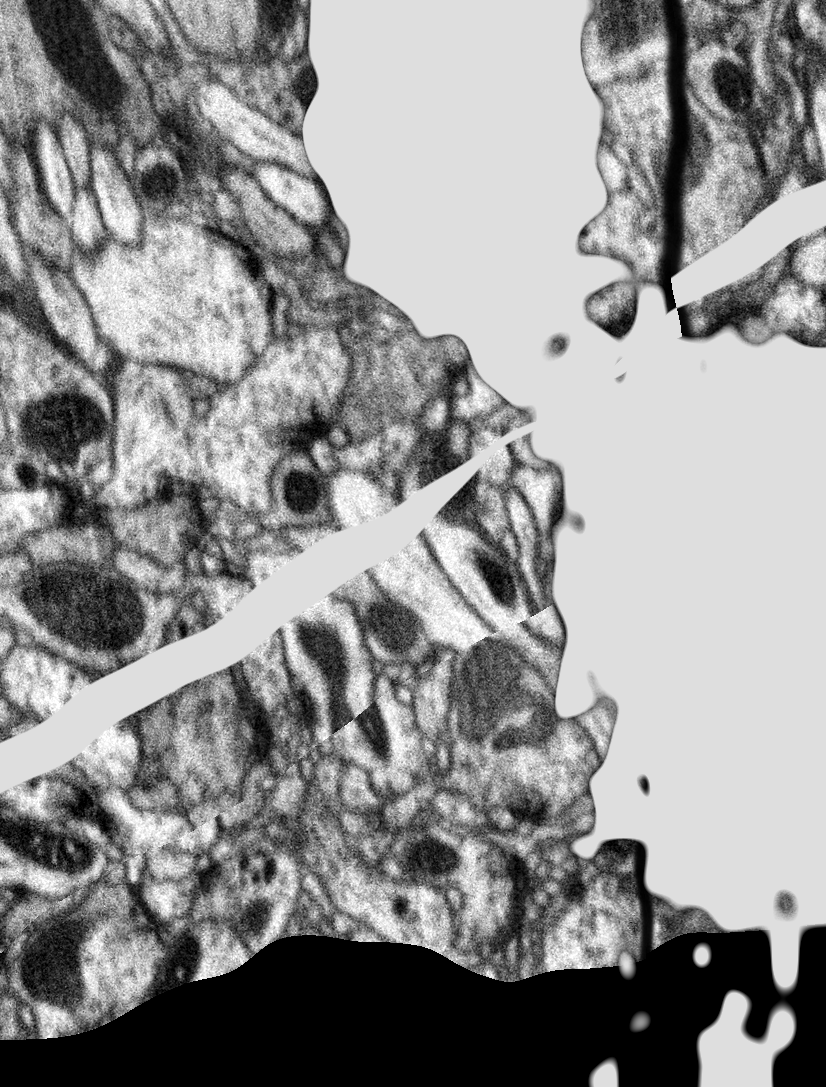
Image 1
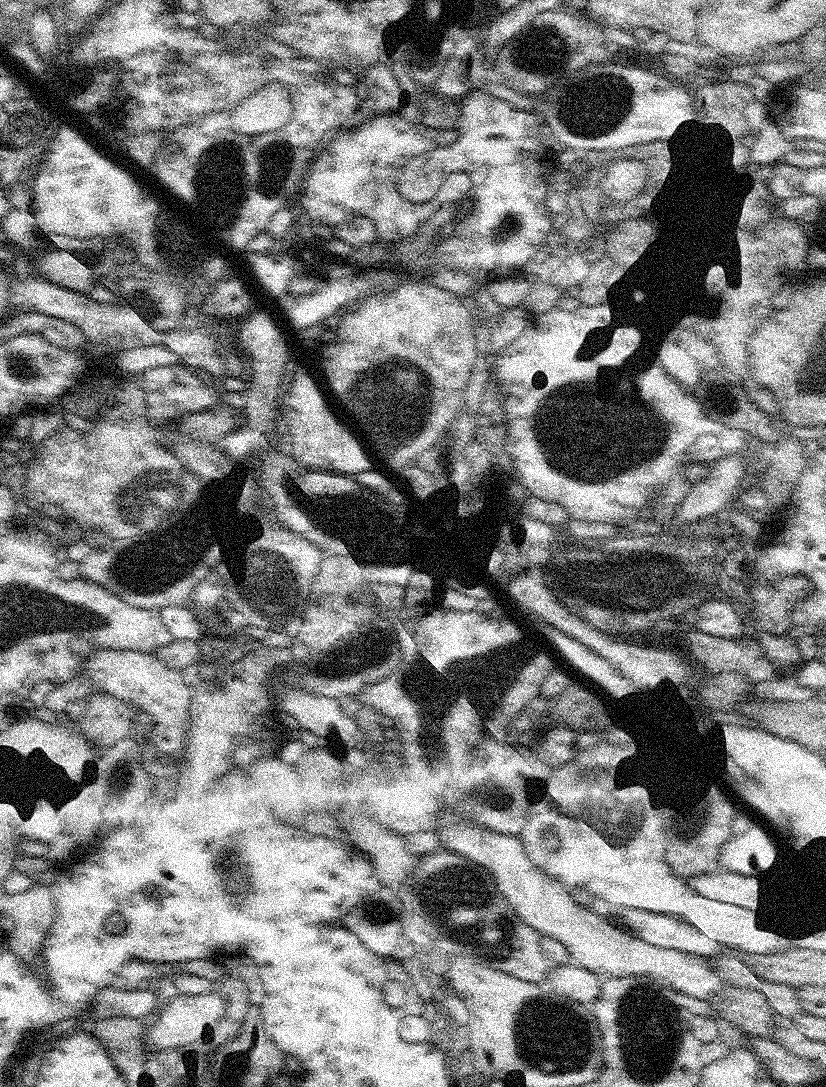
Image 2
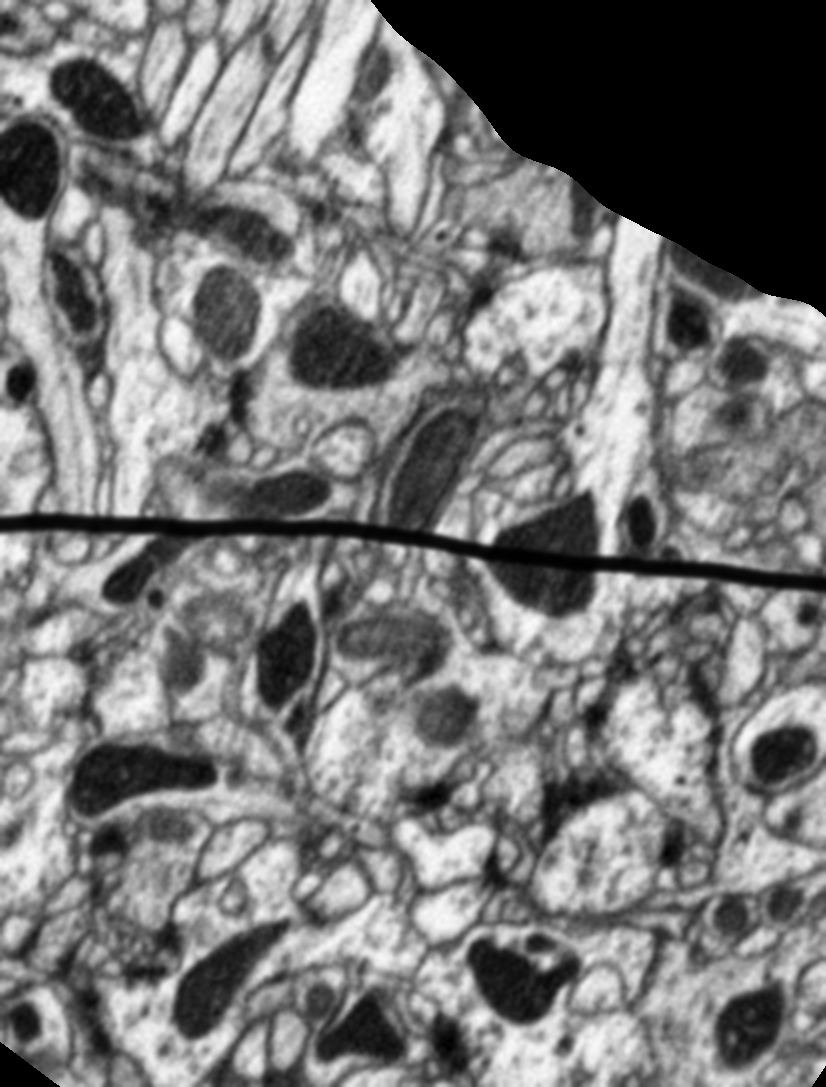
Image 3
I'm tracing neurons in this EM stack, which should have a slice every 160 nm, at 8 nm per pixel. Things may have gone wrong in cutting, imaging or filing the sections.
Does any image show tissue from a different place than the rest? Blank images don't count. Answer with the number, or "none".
none

